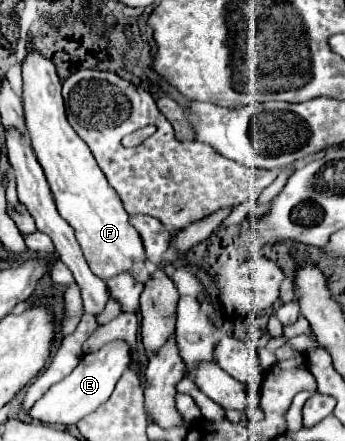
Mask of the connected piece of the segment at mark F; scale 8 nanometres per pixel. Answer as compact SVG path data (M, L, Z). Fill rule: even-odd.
M30 35L24 37L24 47L26 47L26 57L22 61L22 77L24 77L26 129L34 153L54 193L58 213L76 231L76 239L92 273L96 273L104 281L108 281L118 273L130 273L138 283L146 285L152 279L152 267L148 269L148 259L140 233L130 225L130 215L126 213L118 193L108 185L88 145L70 127L66 119L64 99L60 93L62 83L56 75L54 63L50 59L44 59L30 45Z

